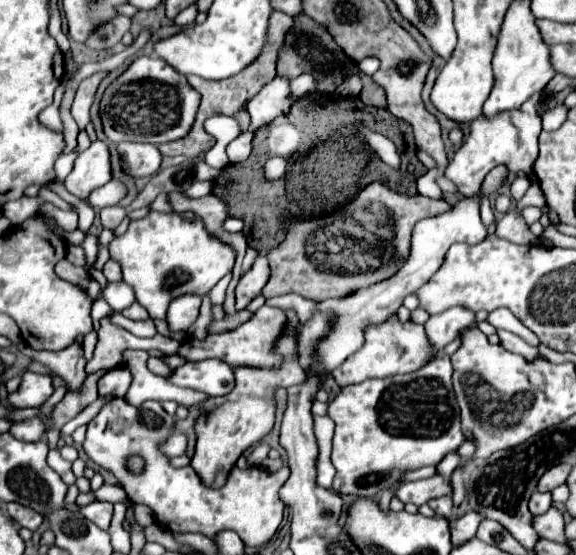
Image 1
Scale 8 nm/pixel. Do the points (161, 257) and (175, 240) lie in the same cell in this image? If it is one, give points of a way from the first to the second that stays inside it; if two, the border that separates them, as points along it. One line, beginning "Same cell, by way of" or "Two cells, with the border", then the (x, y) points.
Same cell, by way of (174, 255)

